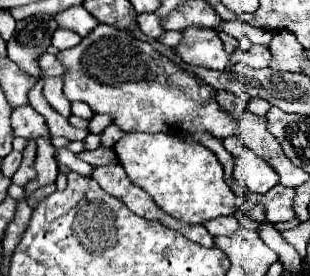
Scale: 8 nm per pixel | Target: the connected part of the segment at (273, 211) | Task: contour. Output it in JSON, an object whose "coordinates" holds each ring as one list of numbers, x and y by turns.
{"coordinates":[[276,184,268,194,246,194,248,200,264,204,266,206,266,218,268,222,276,224,276,222,286,222,286,220,294,220,294,188,284,188,282,184]]}

